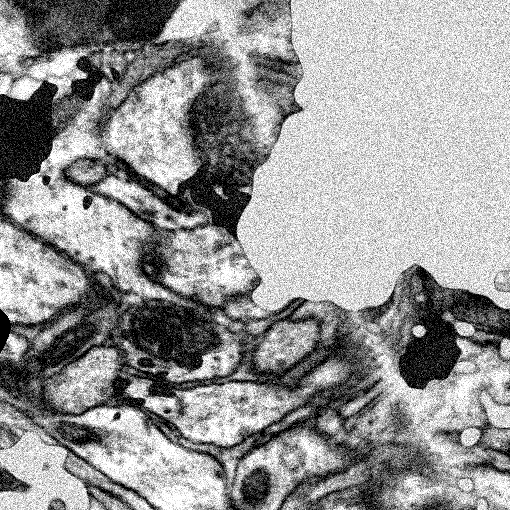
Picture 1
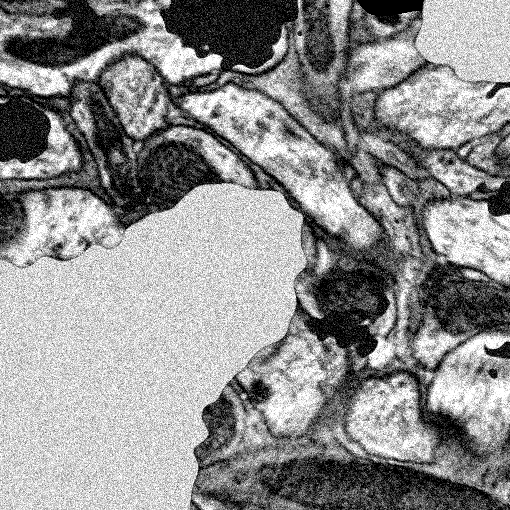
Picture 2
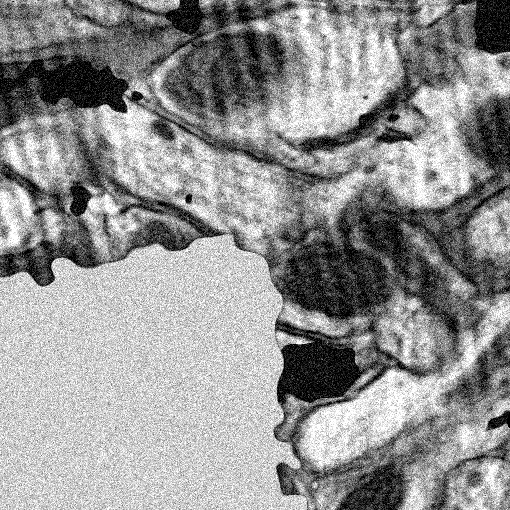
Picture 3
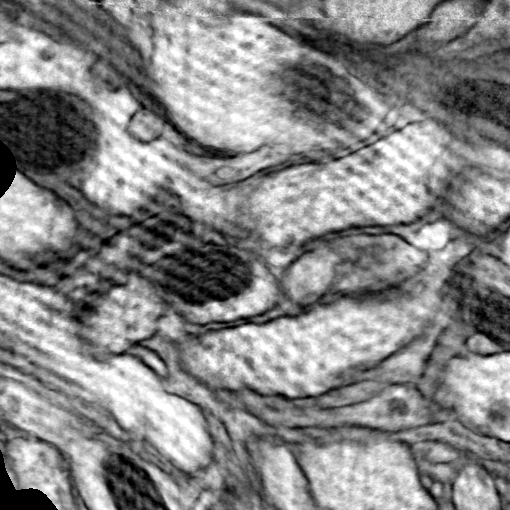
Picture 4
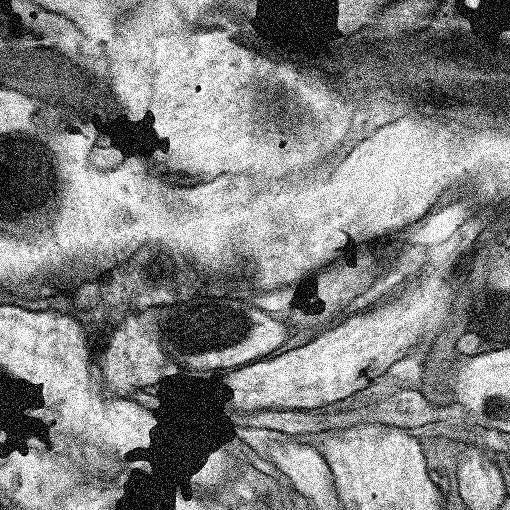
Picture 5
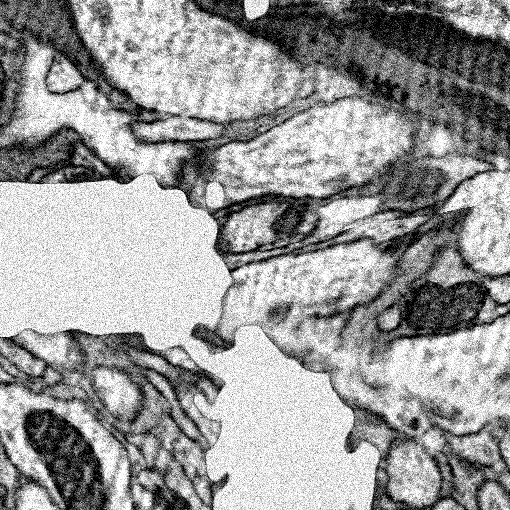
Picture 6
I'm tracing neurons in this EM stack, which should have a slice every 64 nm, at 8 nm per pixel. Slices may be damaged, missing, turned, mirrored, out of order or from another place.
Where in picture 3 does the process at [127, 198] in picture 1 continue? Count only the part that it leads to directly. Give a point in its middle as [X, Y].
[324, 162]

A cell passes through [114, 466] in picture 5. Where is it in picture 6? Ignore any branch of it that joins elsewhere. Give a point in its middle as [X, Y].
[25, 363]

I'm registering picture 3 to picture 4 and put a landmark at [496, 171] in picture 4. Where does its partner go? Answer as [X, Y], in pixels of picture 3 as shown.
[27, 134]

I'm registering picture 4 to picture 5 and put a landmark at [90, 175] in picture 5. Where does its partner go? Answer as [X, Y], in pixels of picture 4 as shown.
[131, 140]

